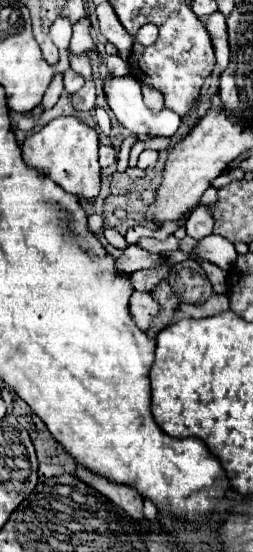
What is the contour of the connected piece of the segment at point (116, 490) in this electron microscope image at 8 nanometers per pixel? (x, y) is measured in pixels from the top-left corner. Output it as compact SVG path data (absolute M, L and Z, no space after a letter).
M82 464L76 466L76 476L86 482L88 486L96 488L98 492L102 492L108 500L112 500L114 504L118 504L120 508L126 510L126 514L130 514L132 518L140 520L142 514L142 496L136 492L136 488L126 486L126 484L114 484L108 478L90 472L88 468L84 468Z

